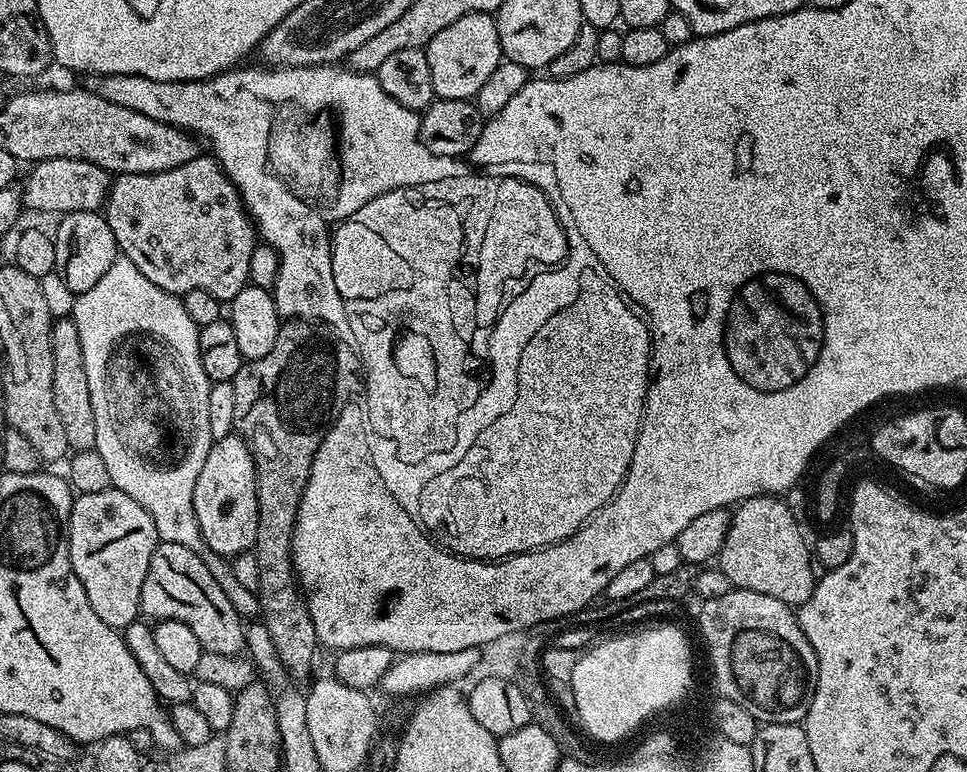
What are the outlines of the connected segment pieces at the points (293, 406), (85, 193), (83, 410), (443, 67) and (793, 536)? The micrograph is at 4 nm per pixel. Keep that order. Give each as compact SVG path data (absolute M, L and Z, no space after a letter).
M288 320L281 323L278 330L278 338L274 338L274 347L270 350L270 354L266 354L266 358L261 360L250 360L238 370L238 374L232 379L234 386L234 422L236 423L235 431L245 440L252 449L252 457L256 463L256 493L258 494L258 534L256 535L256 561L258 562L258 590L256 595L260 598L260 615L259 619L266 626L266 630L270 630L270 638L274 640L274 650L278 650L278 658L283 662L285 669L289 673L292 672L296 676L304 676L312 668L312 659L316 656L316 648L318 649L318 641L316 639L316 631L314 630L314 622L310 618L310 610L308 609L308 601L305 593L302 591L300 581L296 578L296 571L292 565L292 535L294 534L294 526L296 525L296 511L302 502L302 494L306 490L306 482L312 473L312 463L314 462L314 454L318 454L318 446L322 442L324 433L331 428L332 424L338 418L338 414L347 404L353 403L352 396L362 388L362 361L351 347L347 348L344 344L339 344L336 340L331 340L328 336L316 336L317 325L306 320Z
M50 158L49 160L37 160L29 168L32 169L29 170L24 184L22 180L22 204L25 209L33 208L36 212L56 212L55 214L63 214L65 212L100 212L107 201L110 174L106 170L102 170L102 166L94 166L94 162L82 162L78 158Z
M70 318L52 321L50 346L54 358L54 406L66 433L66 442L72 452L95 448L98 422L94 422L94 402L90 402L90 386L86 383L86 362L82 358L82 342L78 339L78 326Z
M475 12L458 18L430 38L426 51L436 96L441 100L472 100L502 59L495 15Z
M779 495L755 496L749 500L741 500L732 512L730 530L726 530L726 542L722 542L722 550L718 557L718 567L726 574L732 588L754 590L758 594L770 594L770 598L778 598L786 605L799 606L805 604L814 594L816 579L810 574L810 562L814 559L810 544L804 541L804 532L800 529L797 513L788 507Z

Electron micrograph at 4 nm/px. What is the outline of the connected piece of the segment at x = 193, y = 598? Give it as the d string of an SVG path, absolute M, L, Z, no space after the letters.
M161 542L150 554L150 570L146 570L146 582L142 582L140 611L152 622L177 620L190 626L205 652L239 656L245 651L245 621L234 610L230 598L226 598L222 586L214 582L206 562L194 550L178 546L178 542Z

